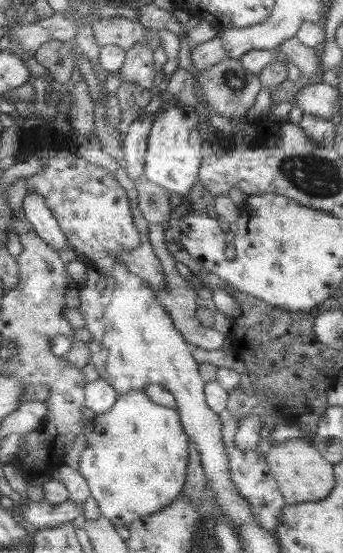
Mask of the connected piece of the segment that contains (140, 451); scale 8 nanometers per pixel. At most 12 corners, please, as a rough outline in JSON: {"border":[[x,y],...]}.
{"border":[[145,391],[94,416],[79,471],[116,527],[181,497],[191,441]]}

